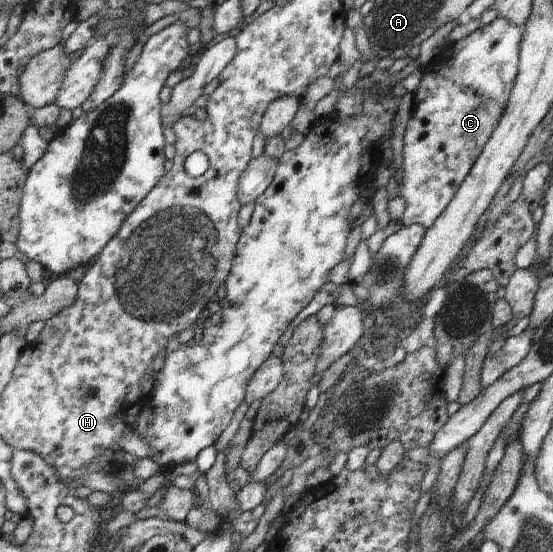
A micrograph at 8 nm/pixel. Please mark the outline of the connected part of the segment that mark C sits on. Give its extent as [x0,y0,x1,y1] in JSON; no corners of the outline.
[396,18,522,228]

